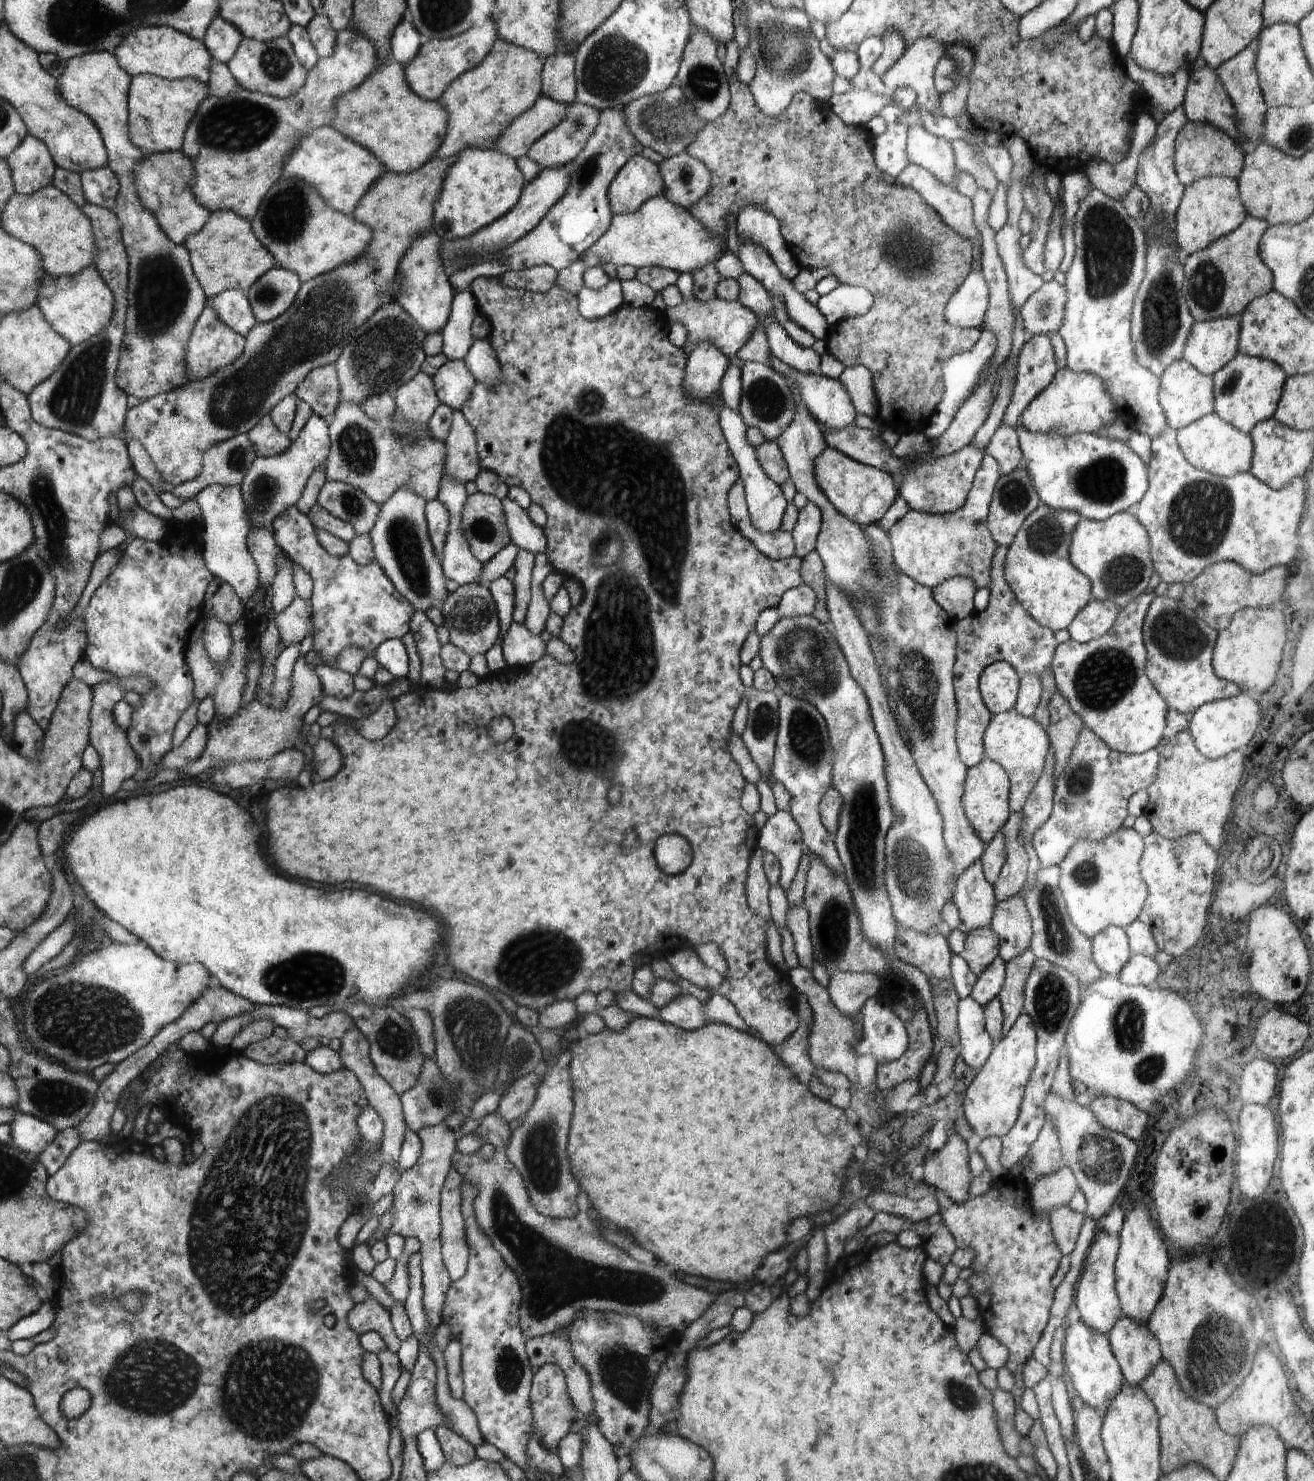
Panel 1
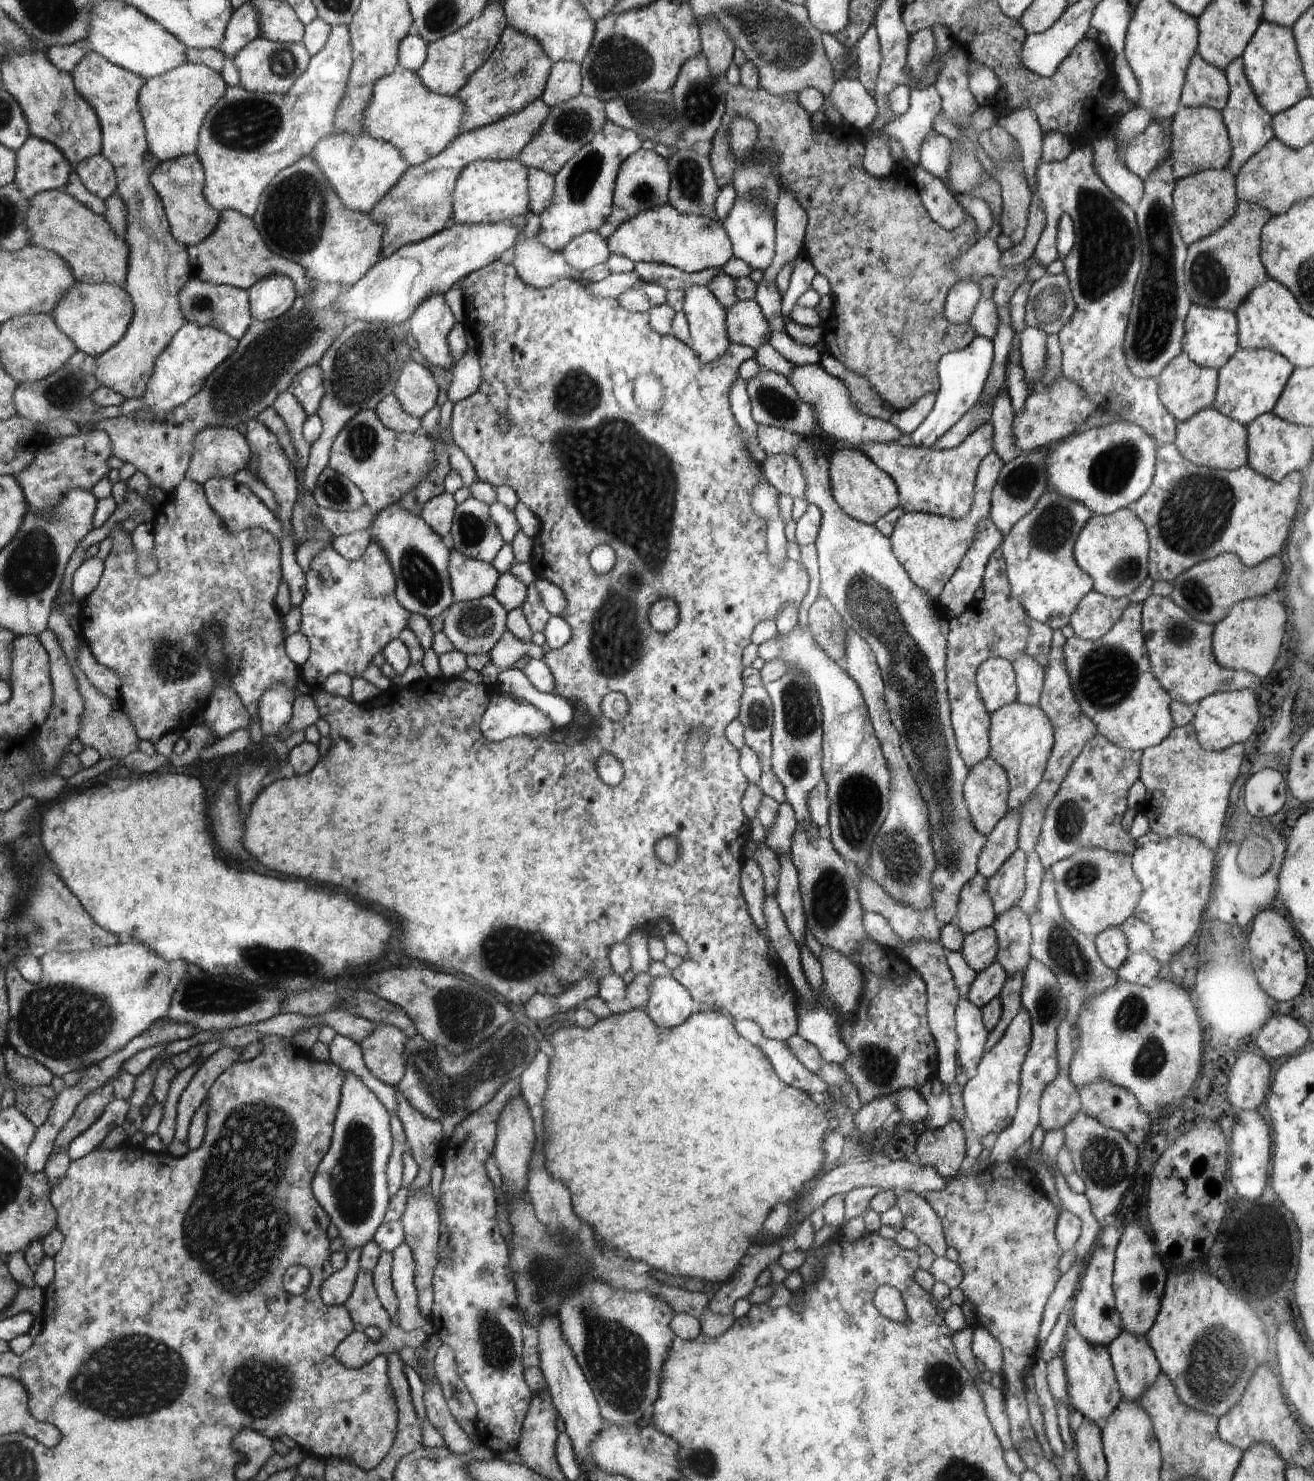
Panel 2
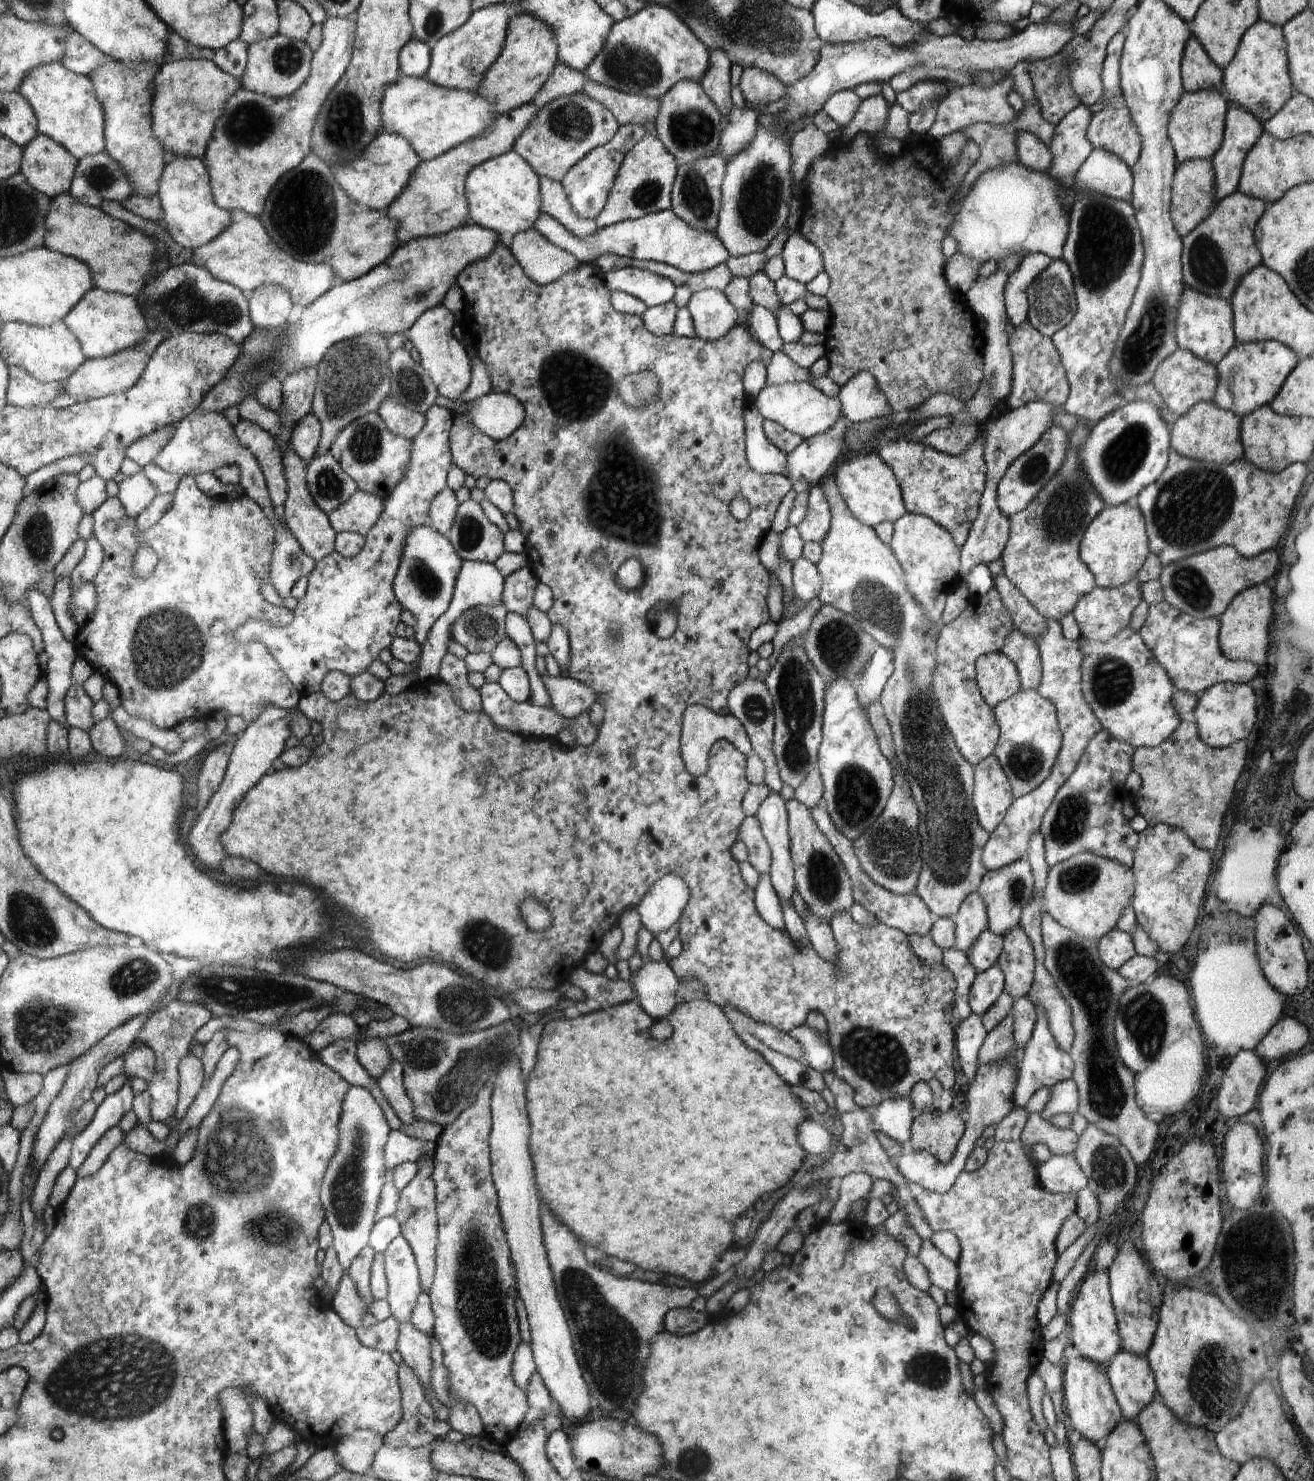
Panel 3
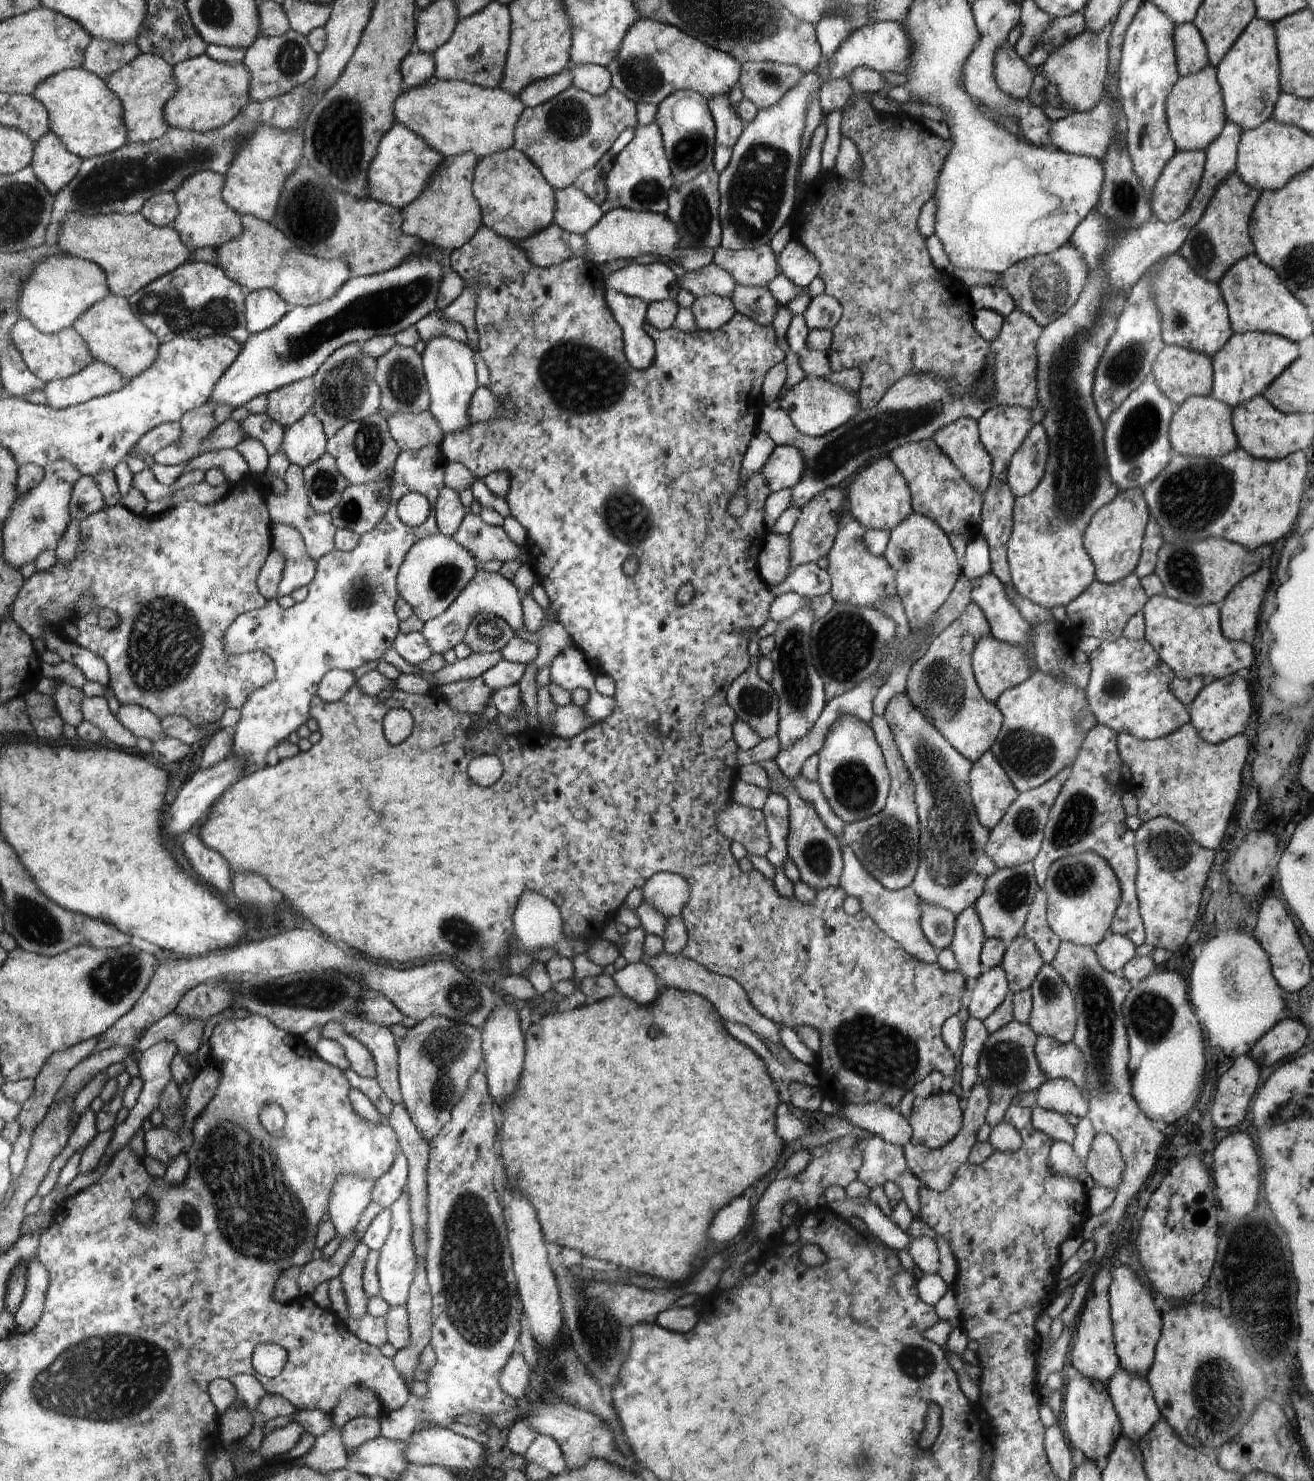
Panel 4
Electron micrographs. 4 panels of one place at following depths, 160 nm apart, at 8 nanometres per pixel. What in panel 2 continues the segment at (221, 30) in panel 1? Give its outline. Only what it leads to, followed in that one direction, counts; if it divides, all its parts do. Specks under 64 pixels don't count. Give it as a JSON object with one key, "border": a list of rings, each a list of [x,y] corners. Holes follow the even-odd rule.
{"border":[[[244,2],[234,10],[226,26],[226,36],[218,49],[226,59],[233,59],[251,40],[262,34],[262,14],[251,2]]]}

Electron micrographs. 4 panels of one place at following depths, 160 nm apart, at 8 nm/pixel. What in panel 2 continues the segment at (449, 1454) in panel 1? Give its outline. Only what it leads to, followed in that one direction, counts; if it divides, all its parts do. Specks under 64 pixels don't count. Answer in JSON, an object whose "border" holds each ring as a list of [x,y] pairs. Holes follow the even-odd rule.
{"border":[[[438,1383],[424,1384],[423,1400],[426,1416],[444,1438],[446,1448],[457,1455],[470,1452],[474,1448],[474,1444],[450,1412],[441,1385]]]}

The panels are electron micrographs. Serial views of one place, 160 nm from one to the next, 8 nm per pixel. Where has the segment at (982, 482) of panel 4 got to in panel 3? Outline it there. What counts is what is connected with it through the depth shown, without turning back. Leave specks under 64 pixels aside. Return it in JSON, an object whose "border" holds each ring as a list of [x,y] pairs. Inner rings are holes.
{"border":[[[948,427],[930,432],[921,441],[937,451],[946,454],[966,453],[966,450],[976,442],[978,427]]]}

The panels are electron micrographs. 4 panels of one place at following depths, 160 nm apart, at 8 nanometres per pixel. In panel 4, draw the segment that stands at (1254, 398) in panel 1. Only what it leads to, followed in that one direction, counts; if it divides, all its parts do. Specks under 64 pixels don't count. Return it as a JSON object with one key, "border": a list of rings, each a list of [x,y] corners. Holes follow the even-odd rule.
{"border":[[[1246,331],[1233,333],[1213,357],[1212,398],[1237,407],[1263,394],[1268,385],[1298,357],[1298,344],[1274,333]]]}

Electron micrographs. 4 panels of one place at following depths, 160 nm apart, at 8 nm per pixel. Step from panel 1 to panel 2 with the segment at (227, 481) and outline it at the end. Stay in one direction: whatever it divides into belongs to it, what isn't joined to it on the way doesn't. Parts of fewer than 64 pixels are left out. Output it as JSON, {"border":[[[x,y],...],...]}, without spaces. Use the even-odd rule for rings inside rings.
{"border":[[[208,427],[199,432],[195,438],[195,450],[192,453],[191,464],[186,478],[203,486],[207,480],[216,478],[234,478],[240,470],[246,468],[252,460],[252,452],[247,440],[237,429],[232,427]]]}

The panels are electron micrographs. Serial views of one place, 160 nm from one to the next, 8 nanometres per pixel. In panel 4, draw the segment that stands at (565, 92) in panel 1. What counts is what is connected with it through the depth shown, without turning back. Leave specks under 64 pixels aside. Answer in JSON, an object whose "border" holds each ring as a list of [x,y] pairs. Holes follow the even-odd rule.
{"border":[[[566,66],[556,76],[549,76],[544,80],[535,80],[534,83],[528,84],[520,92],[519,99],[526,104],[526,108],[538,107],[547,100],[554,99],[574,83],[574,74],[571,69],[571,66]]]}

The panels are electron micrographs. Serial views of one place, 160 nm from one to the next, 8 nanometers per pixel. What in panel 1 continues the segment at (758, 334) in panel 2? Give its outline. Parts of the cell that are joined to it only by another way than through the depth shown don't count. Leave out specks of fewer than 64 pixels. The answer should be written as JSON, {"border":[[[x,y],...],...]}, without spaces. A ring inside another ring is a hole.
{"border":[[[714,297],[703,301],[682,301],[678,306],[665,310],[670,324],[680,323],[686,330],[686,346],[684,350],[689,354],[692,346],[701,342],[713,343],[728,360],[736,358],[737,352],[748,342],[754,327],[758,324],[758,317],[740,302],[725,301]]]}

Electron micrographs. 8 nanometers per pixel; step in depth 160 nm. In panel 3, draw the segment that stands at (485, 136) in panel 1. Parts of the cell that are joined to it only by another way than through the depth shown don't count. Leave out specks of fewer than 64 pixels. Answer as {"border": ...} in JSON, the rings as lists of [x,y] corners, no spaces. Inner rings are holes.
{"border":[[[516,13],[510,17],[510,28],[502,52],[486,72],[480,87],[476,87],[475,90],[481,97],[487,98],[495,105],[496,117],[514,111],[523,104],[532,103],[559,63],[554,29],[550,25],[530,13]]]}

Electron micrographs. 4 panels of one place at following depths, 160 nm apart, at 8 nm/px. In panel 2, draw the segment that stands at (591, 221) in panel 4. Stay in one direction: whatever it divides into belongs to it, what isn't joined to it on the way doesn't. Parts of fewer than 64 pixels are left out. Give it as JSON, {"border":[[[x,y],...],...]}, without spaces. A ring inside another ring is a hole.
{"border":[[[526,166],[530,212],[540,214],[553,197],[555,176],[548,171]],[[594,231],[577,236],[562,253],[566,262],[579,273],[604,264],[611,257],[608,241]]]}

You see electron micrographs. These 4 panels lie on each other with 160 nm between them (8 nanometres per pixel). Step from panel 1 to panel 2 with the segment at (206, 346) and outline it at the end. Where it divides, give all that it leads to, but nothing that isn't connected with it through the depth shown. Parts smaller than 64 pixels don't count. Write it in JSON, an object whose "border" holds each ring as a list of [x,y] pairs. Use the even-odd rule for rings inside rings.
{"border":[[[190,321],[185,322],[166,350],[159,356],[154,374],[147,384],[146,394],[141,399],[126,399],[124,404],[120,405],[119,414],[130,416],[152,411],[161,419],[191,399],[203,387],[205,378],[236,350],[237,344],[238,340],[228,336],[228,333],[221,329],[204,327]]]}

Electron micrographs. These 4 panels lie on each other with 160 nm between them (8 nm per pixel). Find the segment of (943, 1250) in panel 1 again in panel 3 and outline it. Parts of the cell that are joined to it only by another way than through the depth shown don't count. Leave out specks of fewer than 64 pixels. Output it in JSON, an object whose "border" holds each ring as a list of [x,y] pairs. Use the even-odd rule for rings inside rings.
{"border":[[[856,1108],[856,1110],[852,1112],[842,1113],[841,1120],[844,1125],[844,1132],[842,1132],[843,1135],[840,1140],[840,1146],[838,1146],[836,1152],[818,1168],[820,1172],[818,1172],[816,1176],[812,1176],[812,1178],[826,1182],[832,1180],[834,1183],[837,1183],[848,1173],[866,1173],[873,1179],[887,1180],[895,1188],[895,1195],[892,1196],[892,1198],[896,1200],[896,1204],[898,1204],[899,1208],[904,1212],[909,1225],[917,1232],[917,1235],[922,1240],[930,1239],[934,1232],[932,1228],[930,1228],[920,1205],[916,1202],[916,1199],[912,1197],[907,1180],[898,1172],[897,1166],[893,1166],[890,1163],[890,1157],[888,1157],[884,1147],[880,1145],[876,1137],[877,1128],[871,1115],[871,1109]]]}

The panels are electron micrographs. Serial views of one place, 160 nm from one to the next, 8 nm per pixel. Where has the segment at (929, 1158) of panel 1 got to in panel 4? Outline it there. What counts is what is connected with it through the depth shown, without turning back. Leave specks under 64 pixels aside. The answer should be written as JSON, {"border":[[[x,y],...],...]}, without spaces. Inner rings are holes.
{"border":[[[941,1091],[927,1099],[916,1097],[907,1121],[913,1130],[912,1144],[941,1149],[962,1128],[963,1103],[952,1091]]]}

